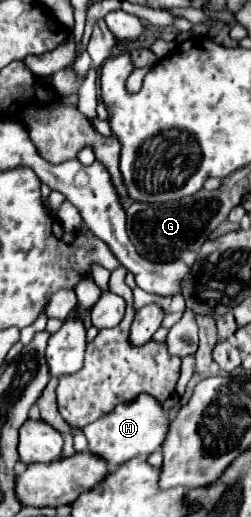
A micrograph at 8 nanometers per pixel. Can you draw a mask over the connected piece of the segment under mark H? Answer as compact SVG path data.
M140 394L130 404L118 404L110 414L106 414L86 426L88 452L106 460L108 468L114 470L116 466L124 464L126 460L130 460L134 456L146 458L154 450L158 450L166 438L168 424L170 424L170 420L166 418L162 404L156 402L148 394Z

